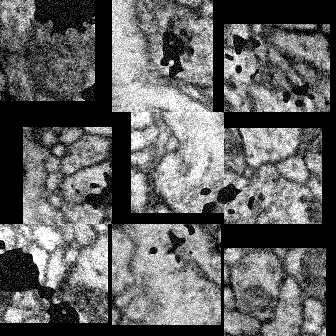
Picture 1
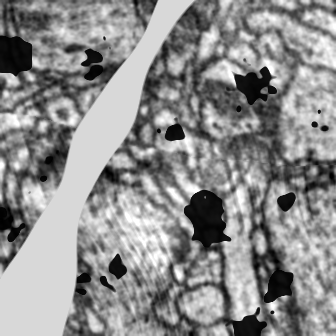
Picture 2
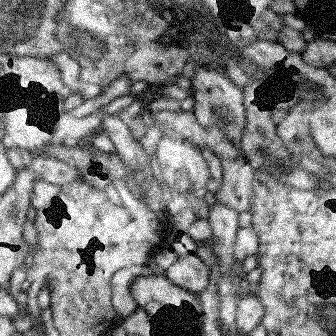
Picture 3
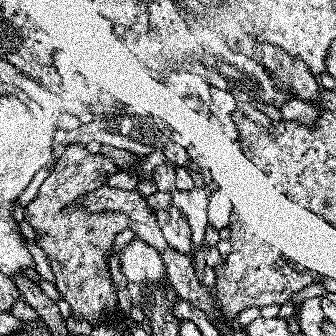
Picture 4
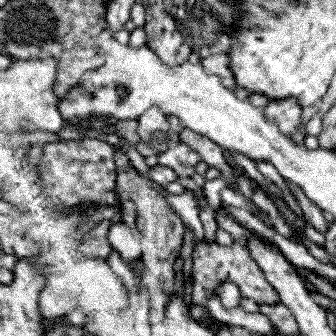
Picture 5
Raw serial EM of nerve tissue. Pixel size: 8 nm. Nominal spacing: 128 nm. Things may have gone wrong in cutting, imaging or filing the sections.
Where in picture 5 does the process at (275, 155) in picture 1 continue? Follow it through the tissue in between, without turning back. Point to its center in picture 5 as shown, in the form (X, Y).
(322, 12)

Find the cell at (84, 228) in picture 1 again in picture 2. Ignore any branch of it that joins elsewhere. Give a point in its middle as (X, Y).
(242, 54)

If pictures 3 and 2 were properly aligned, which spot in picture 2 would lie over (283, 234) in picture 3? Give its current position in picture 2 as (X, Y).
(292, 238)

